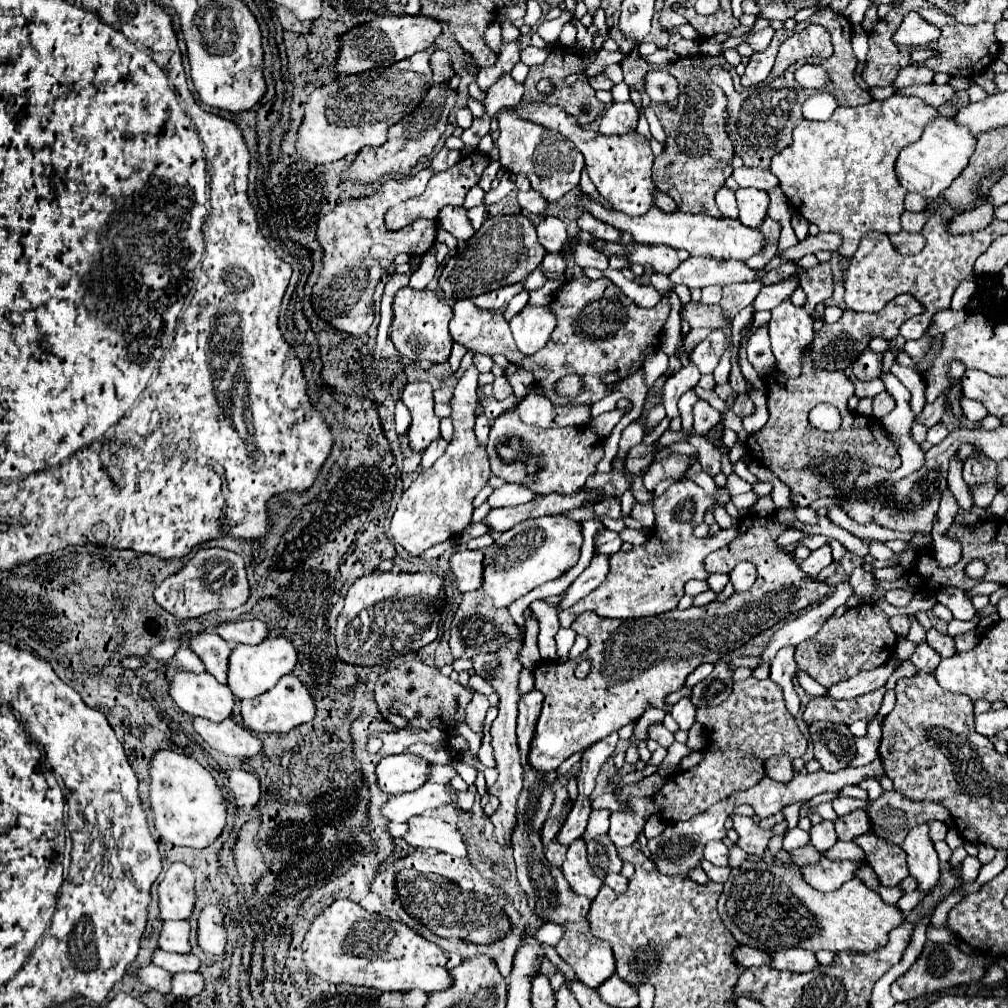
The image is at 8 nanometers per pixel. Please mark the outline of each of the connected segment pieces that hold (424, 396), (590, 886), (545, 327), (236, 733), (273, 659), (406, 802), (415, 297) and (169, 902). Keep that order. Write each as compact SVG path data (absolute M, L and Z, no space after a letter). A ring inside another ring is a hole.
M420 381L408 383L400 399L412 413L412 423L406 433L410 441L410 449L422 453L434 439L440 437L440 419L434 415L432 387Z
M576 839L568 847L568 855L562 865L562 873L564 873L566 881L570 883L572 891L582 893L588 899L594 899L598 889L602 887L602 881L598 877L594 877L594 873L590 871L590 865L586 861L586 845L582 839Z
M526 305L510 321L510 329L518 349L524 355L536 353L542 343L546 343L556 327L556 315L552 315L550 305Z
M194 717L194 729L212 749L222 751L226 755L252 757L262 749L262 741L232 719L212 723L208 719Z
M268 637L258 645L236 645L228 661L228 687L238 699L256 697L274 687L274 683L290 673L296 665L296 649L284 637Z
M424 783L420 789L412 793L392 795L382 807L380 813L388 821L406 821L412 815L422 815L428 809L442 807L450 803L450 795L446 793L444 785L438 783Z
M402 287L392 303L394 321L390 327L390 339L402 359L410 361L432 361L432 363L444 363L450 355L452 337L448 333L448 323L452 319L452 307L442 301L436 293L424 289L414 291L410 287Z
M182 861L170 865L158 885L158 901L162 919L188 919L194 907L194 875L188 865Z

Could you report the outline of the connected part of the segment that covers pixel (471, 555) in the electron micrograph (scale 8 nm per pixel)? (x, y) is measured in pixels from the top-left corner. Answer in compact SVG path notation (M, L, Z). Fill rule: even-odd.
M462 549L450 557L450 569L456 577L456 587L466 591L476 591L482 585L482 551Z

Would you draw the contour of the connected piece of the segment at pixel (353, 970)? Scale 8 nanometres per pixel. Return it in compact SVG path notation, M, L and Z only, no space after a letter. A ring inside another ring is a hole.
M346 899L332 903L314 919L304 935L302 953L308 971L330 983L364 985L384 991L420 989L434 993L448 989L452 981L440 947L426 941L404 923L392 921L380 913L368 913L358 903Z

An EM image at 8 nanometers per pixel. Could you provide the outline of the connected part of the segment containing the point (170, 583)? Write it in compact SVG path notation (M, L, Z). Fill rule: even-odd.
M220 547L200 549L180 571L168 575L168 579L156 585L154 599L178 619L198 617L218 609L236 609L248 599L248 579L244 561L238 553Z

